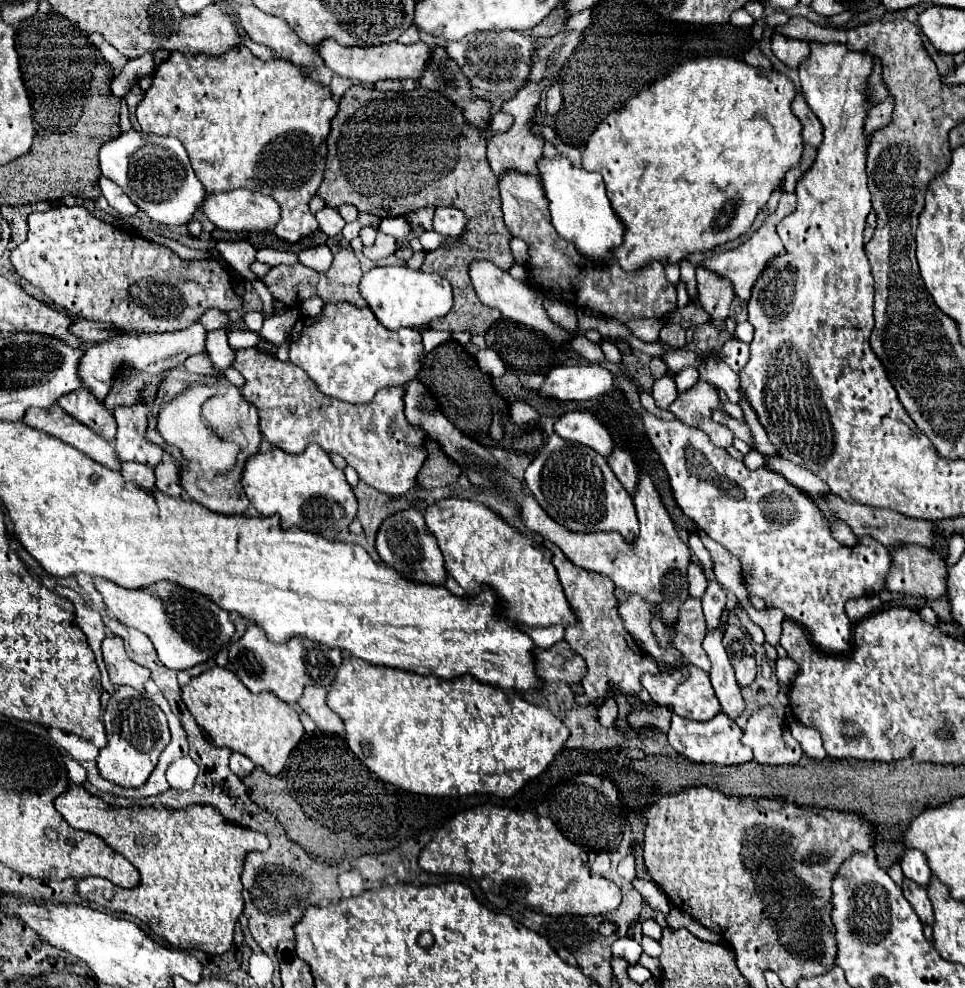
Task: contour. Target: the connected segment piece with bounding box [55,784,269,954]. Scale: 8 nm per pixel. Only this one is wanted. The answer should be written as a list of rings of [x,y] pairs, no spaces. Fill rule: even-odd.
[[[69,784],[67,792],[63,792],[55,800],[55,808],[65,816],[65,820],[85,832],[93,832],[101,836],[113,850],[125,854],[125,858],[141,872],[139,886],[131,890],[123,890],[113,886],[103,878],[83,878],[77,884],[79,894],[103,908],[113,912],[127,912],[147,924],[157,936],[165,938],[175,948],[195,948],[205,954],[223,954],[233,946],[235,924],[243,912],[241,898],[241,872],[243,860],[251,850],[267,850],[269,840],[263,832],[255,832],[243,826],[237,826],[221,816],[215,806],[189,806],[189,808],[157,810],[153,806],[147,808],[115,808],[105,804],[101,798],[89,794],[83,786]]]

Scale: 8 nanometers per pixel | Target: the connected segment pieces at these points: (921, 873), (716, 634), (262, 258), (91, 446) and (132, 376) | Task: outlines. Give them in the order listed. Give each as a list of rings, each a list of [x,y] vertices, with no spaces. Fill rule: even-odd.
[[[905,850],[903,862],[901,862],[903,874],[913,880],[915,884],[927,888],[931,882],[931,870],[927,868],[927,860],[923,858],[923,854],[919,850]]]
[[[727,610],[723,612],[721,626],[713,632],[705,634],[703,648],[711,660],[711,682],[715,688],[715,696],[721,702],[721,712],[727,714],[731,720],[737,720],[745,712],[745,700],[741,696],[741,686],[735,680],[735,672],[731,668],[731,662],[727,660],[727,652],[721,644],[723,632],[727,628]]]
[[[259,248],[257,260],[267,266],[279,266],[279,264],[297,264],[297,254],[293,252],[281,252],[275,248]]]
[[[53,404],[47,410],[29,408],[23,422],[27,426],[53,434],[55,438],[71,444],[77,450],[83,450],[83,454],[87,454],[89,458],[93,458],[95,462],[99,462],[111,470],[121,468],[121,460],[117,458],[117,454],[113,456],[111,444],[107,440],[103,440],[99,434],[95,434],[93,430],[89,430],[85,424],[77,422],[73,416],[63,412],[63,408],[59,408],[57,404]]]
[[[123,366],[115,372],[113,386],[103,400],[103,404],[113,410],[117,406],[133,406],[133,404],[149,404],[159,390],[161,380],[165,378],[165,372],[149,374],[139,372],[129,366]]]

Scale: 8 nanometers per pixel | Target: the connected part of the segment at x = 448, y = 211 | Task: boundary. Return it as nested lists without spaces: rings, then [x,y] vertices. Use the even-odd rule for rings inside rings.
[[[435,208],[433,216],[433,230],[443,236],[459,236],[463,234],[465,228],[465,218],[463,212],[457,208]]]

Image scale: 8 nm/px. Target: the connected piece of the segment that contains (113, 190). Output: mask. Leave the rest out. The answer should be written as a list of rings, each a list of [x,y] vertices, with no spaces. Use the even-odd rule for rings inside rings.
[[[99,182],[101,194],[107,198],[107,202],[123,216],[133,216],[137,214],[137,206],[121,192],[121,188],[115,182]]]

